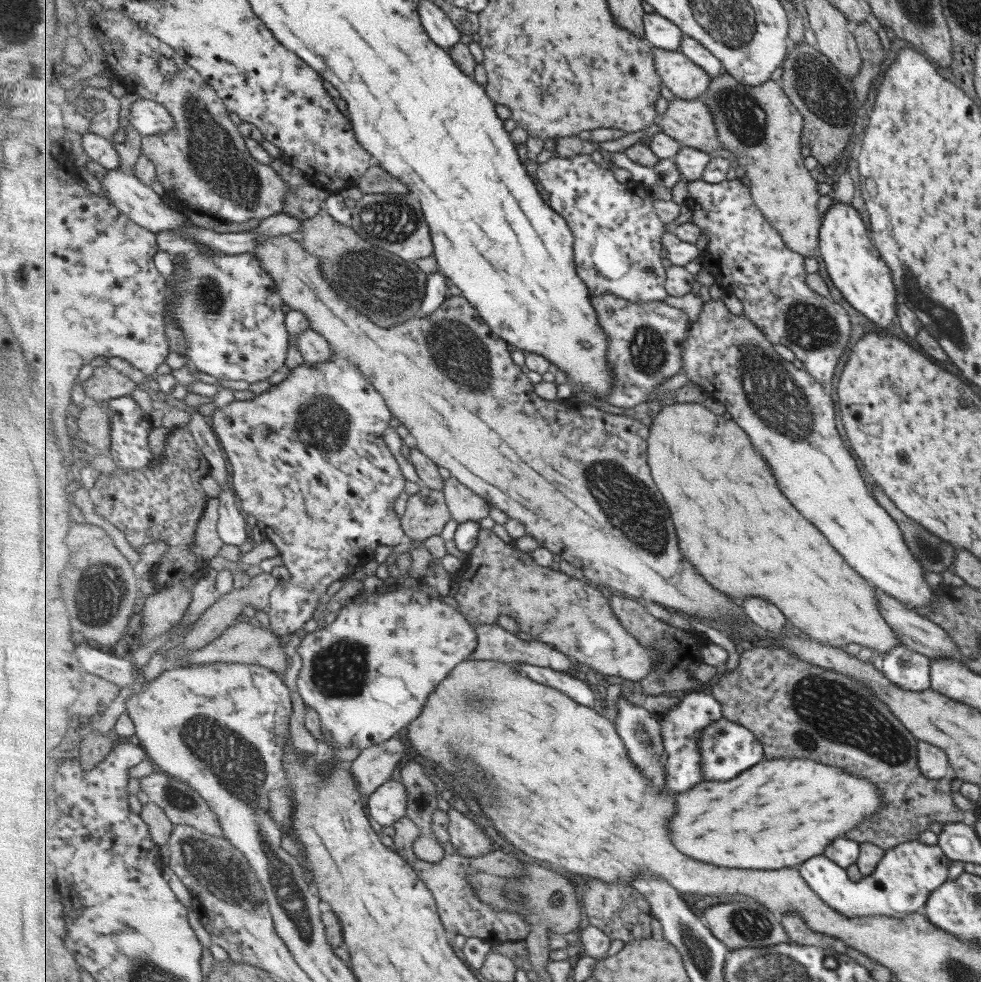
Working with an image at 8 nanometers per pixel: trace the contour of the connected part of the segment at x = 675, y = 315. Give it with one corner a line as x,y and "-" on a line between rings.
614,294
592,296
591,303
598,312
599,324
610,340
610,365
616,377
613,388
601,400
623,408
633,408
645,402
663,382
684,370
683,352
690,330
689,316
664,301
631,302

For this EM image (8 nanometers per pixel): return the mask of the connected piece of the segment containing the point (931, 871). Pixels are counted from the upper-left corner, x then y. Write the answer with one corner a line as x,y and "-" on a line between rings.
913,840
884,851
873,872
861,877
857,882
851,882
846,876
845,869
821,854
807,860
807,864
801,866
801,872
803,880
811,884
811,890
825,904
831,904
831,908
847,917
885,915
903,918
924,906
929,893
947,880
950,864
951,860
941,852
937,844
925,846
918,840

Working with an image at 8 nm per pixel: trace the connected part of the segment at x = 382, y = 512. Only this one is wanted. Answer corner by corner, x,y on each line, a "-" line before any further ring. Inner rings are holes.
333,352
327,362
315,364
310,369
292,371
291,374
279,384
271,387
265,393
255,396
247,401
233,401
219,408
212,408
210,412
211,426
215,430
220,444
226,453
228,461
232,465
232,488
240,502
240,508
247,515
254,516
257,526
269,541
273,541
280,550
280,556
284,561
284,568
288,569
290,578
288,582
279,583
276,591
271,594
269,607
266,612
270,619
270,630
278,636
291,635
299,628
305,626
305,622
315,618
323,598
326,596
327,588
333,582
343,581
352,576
366,562
375,560
375,550
379,546
397,546
407,540
406,533
402,527
402,516
395,512
395,502
401,492
406,491
407,480
395,460
395,456
385,446
385,428
389,428
389,422
393,420
394,414
387,406
387,400
383,394
371,384
367,378
341,354

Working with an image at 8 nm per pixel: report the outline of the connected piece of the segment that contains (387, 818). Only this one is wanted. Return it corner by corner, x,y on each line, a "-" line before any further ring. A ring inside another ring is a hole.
389,779
366,802
368,814
381,826
394,826
407,816
409,791
403,781

